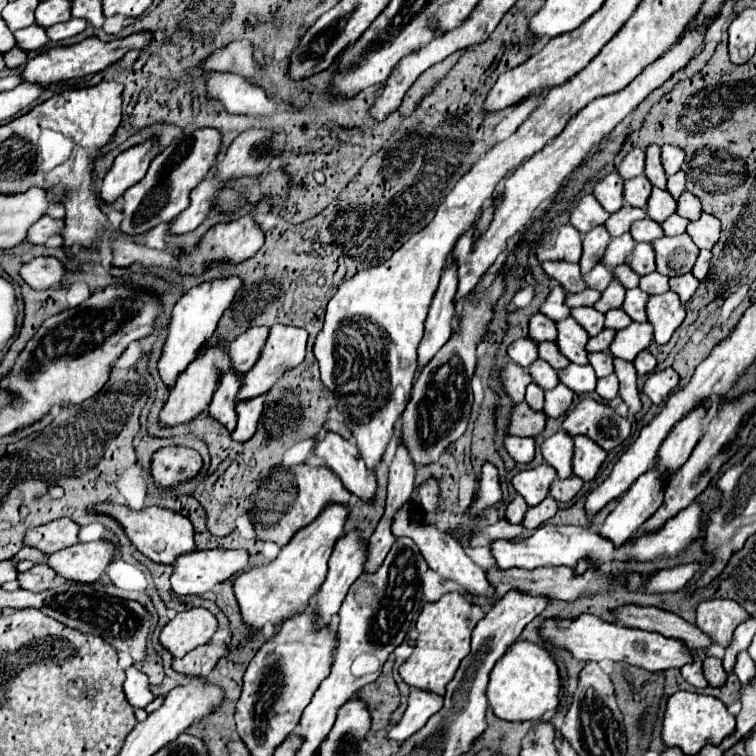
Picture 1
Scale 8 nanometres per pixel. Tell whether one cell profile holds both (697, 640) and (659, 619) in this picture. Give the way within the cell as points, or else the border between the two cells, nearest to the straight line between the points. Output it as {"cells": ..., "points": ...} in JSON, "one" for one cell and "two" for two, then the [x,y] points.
{"cells":"one","points":[[678,628]]}

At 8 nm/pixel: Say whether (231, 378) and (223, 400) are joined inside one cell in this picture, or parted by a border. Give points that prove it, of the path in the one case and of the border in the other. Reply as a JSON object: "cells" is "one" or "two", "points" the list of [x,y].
{"cells":"one","points":[[222,399]]}

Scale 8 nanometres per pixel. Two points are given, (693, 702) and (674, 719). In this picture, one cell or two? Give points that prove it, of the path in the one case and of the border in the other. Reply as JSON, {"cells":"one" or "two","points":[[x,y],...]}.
{"cells":"one","points":[[689,718]]}

